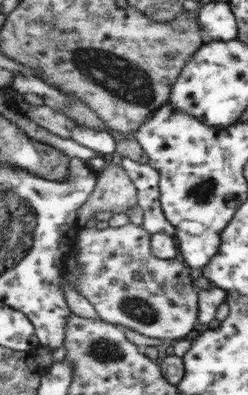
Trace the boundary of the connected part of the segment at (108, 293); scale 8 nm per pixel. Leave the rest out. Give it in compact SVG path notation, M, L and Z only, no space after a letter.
M131 223L101 230L96 227L83 229L79 233L79 251L76 254L79 282L77 290L89 300L103 321L127 327L151 338L183 339L197 324L197 292L191 284L191 274L183 260L155 257L151 240L151 234L146 228Z

